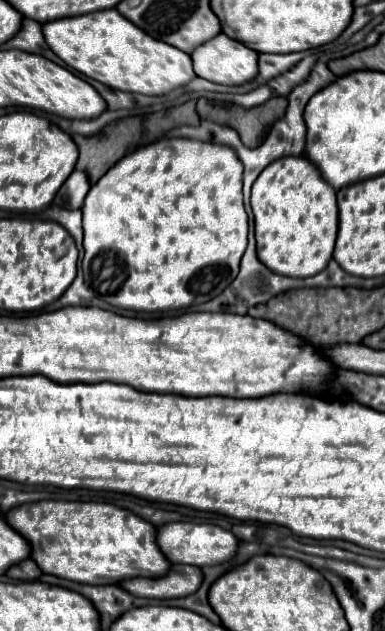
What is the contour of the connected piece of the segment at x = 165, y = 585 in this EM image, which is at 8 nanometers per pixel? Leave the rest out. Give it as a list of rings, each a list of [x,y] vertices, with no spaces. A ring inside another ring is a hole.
[[[173,565],[165,577],[159,579],[129,579],[121,585],[129,587],[133,595],[147,599],[177,599],[193,595],[203,583],[203,571],[199,567]]]

